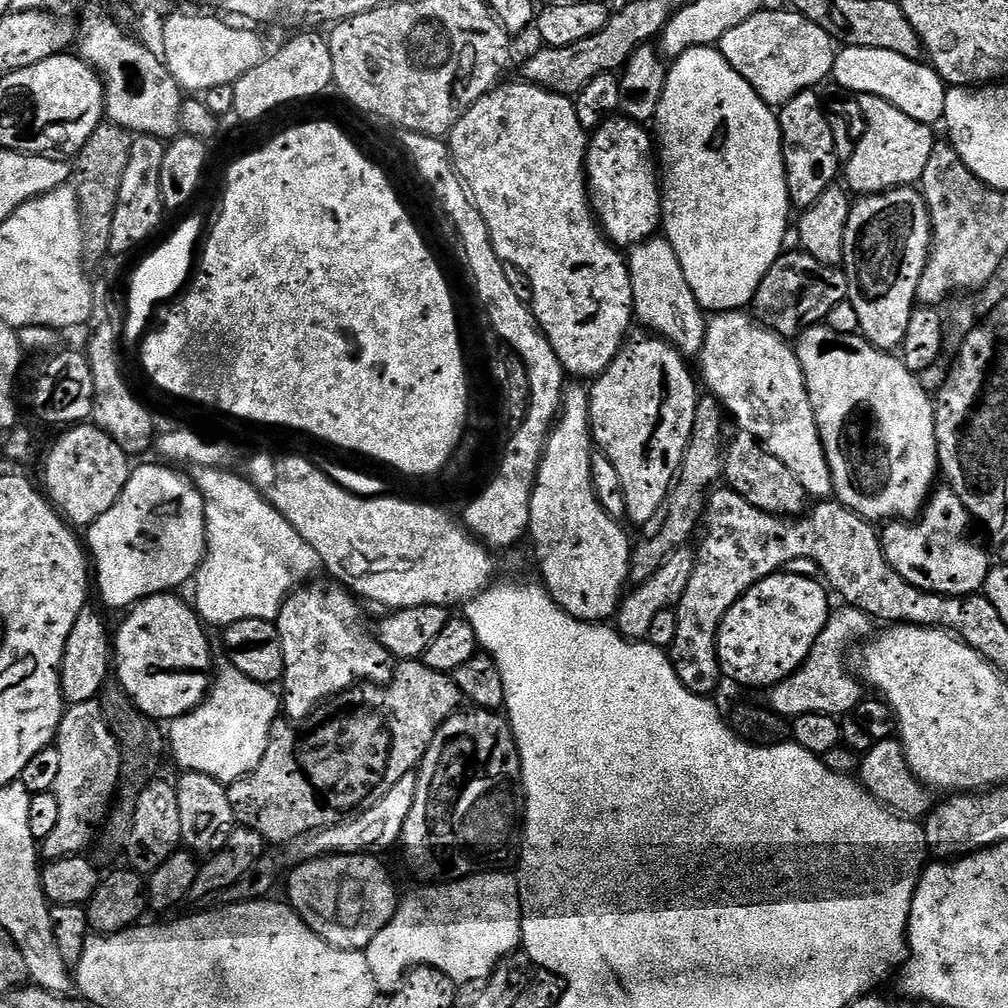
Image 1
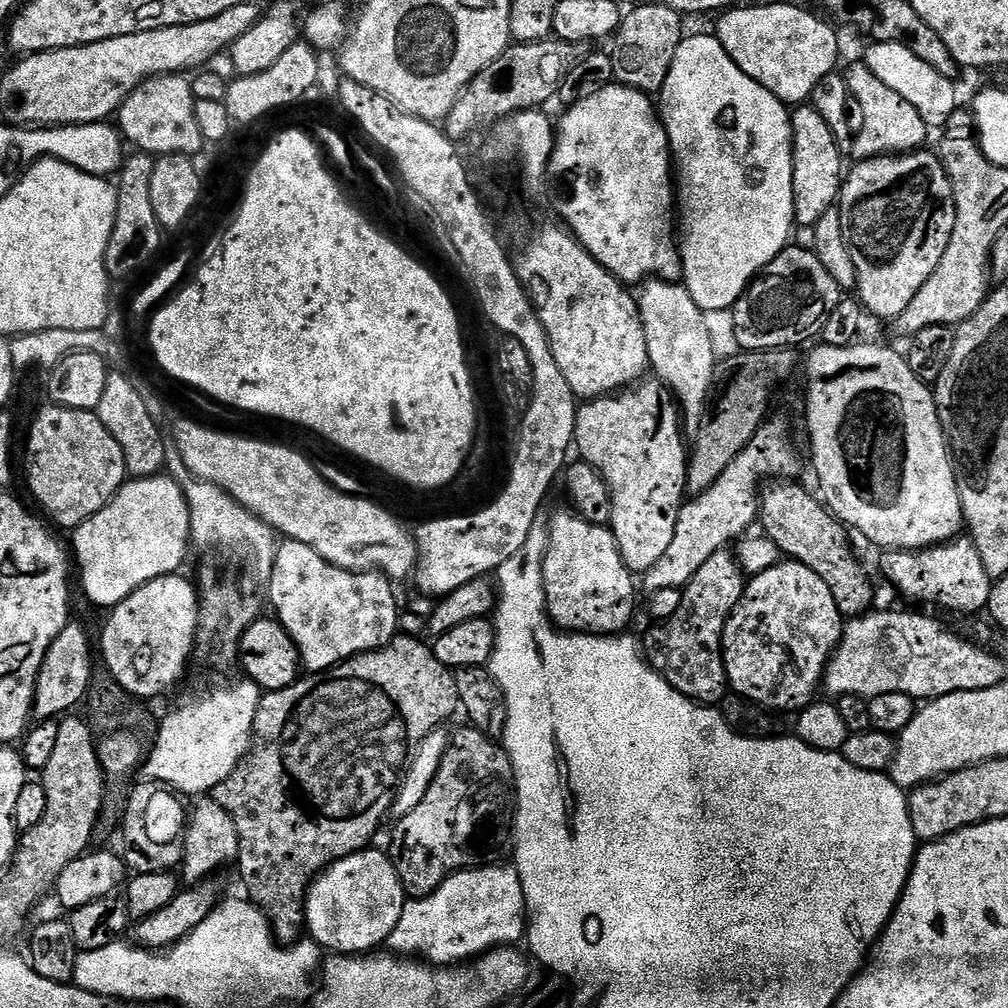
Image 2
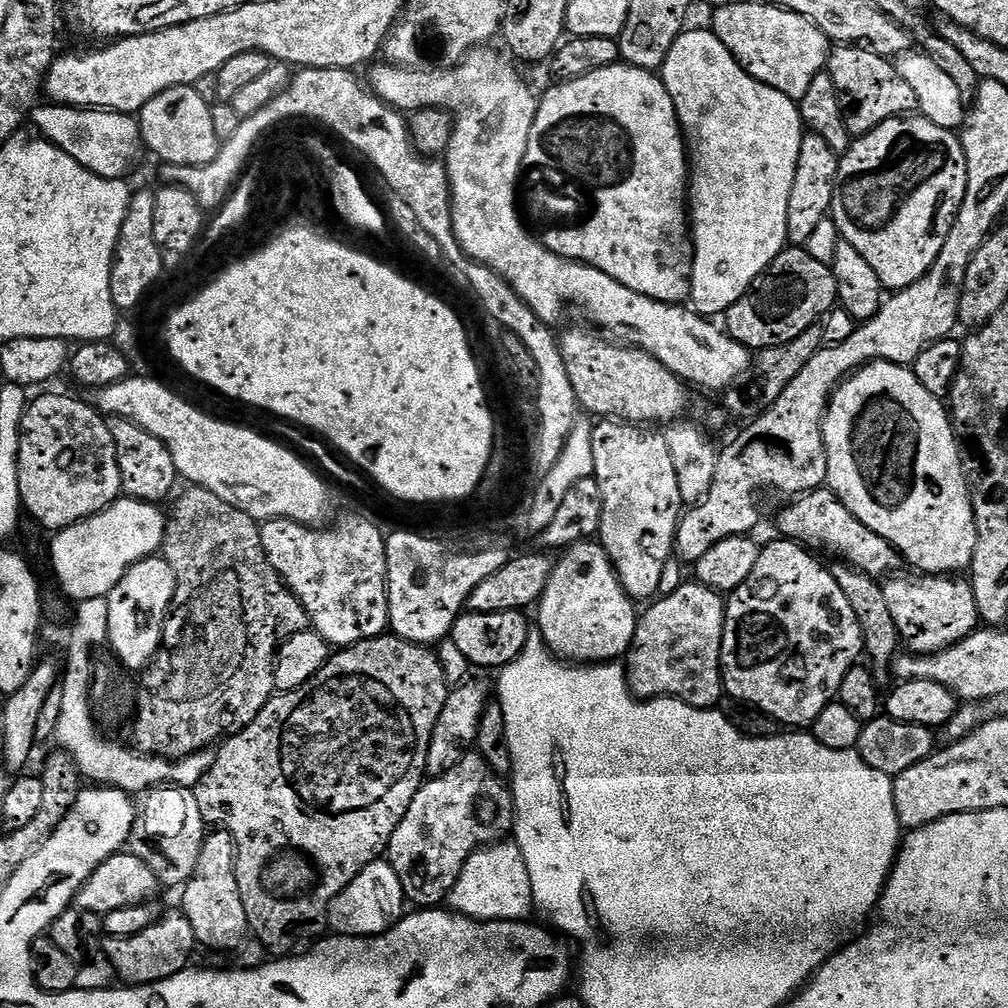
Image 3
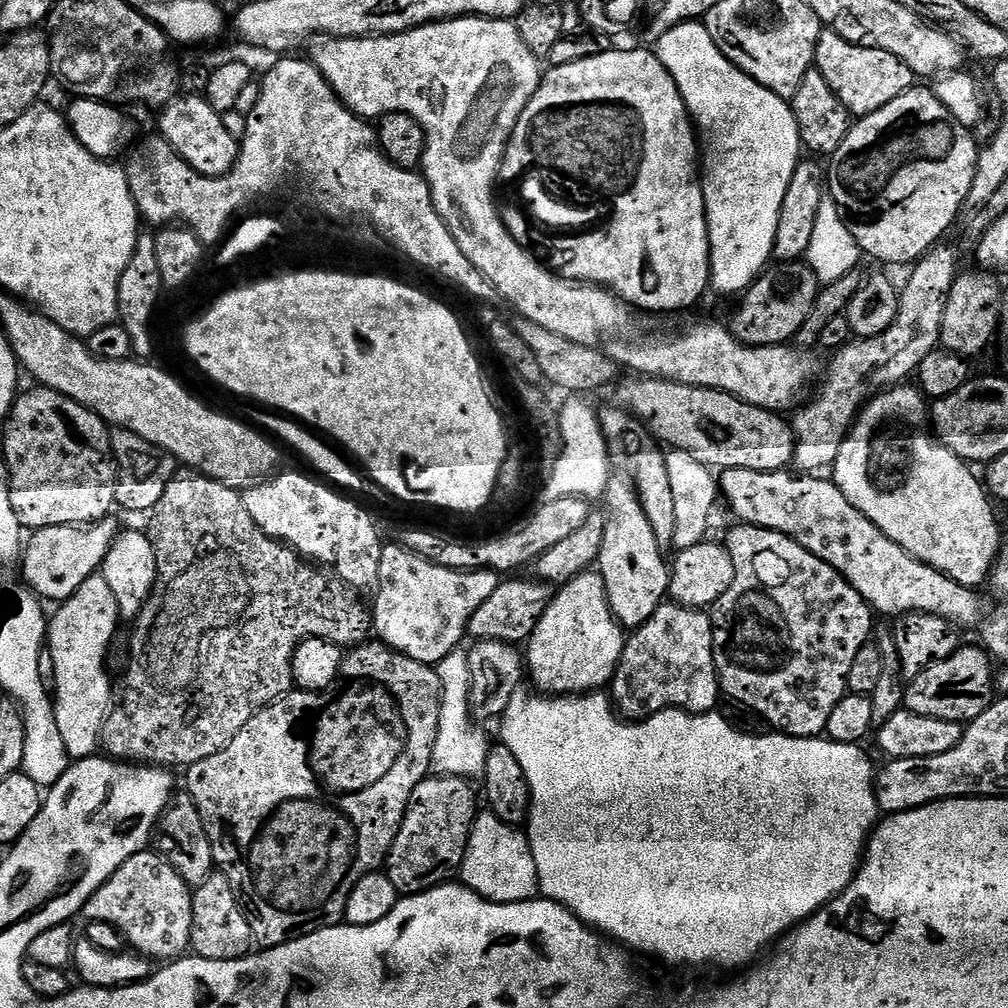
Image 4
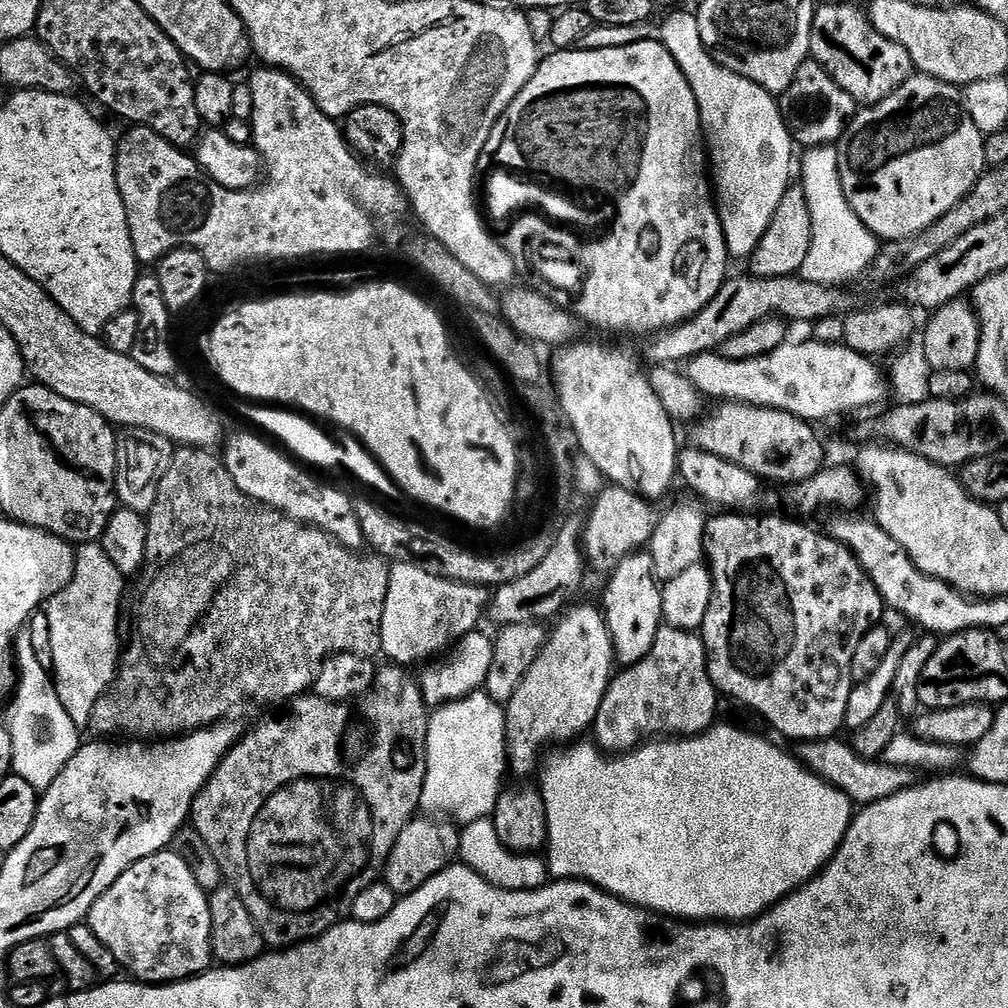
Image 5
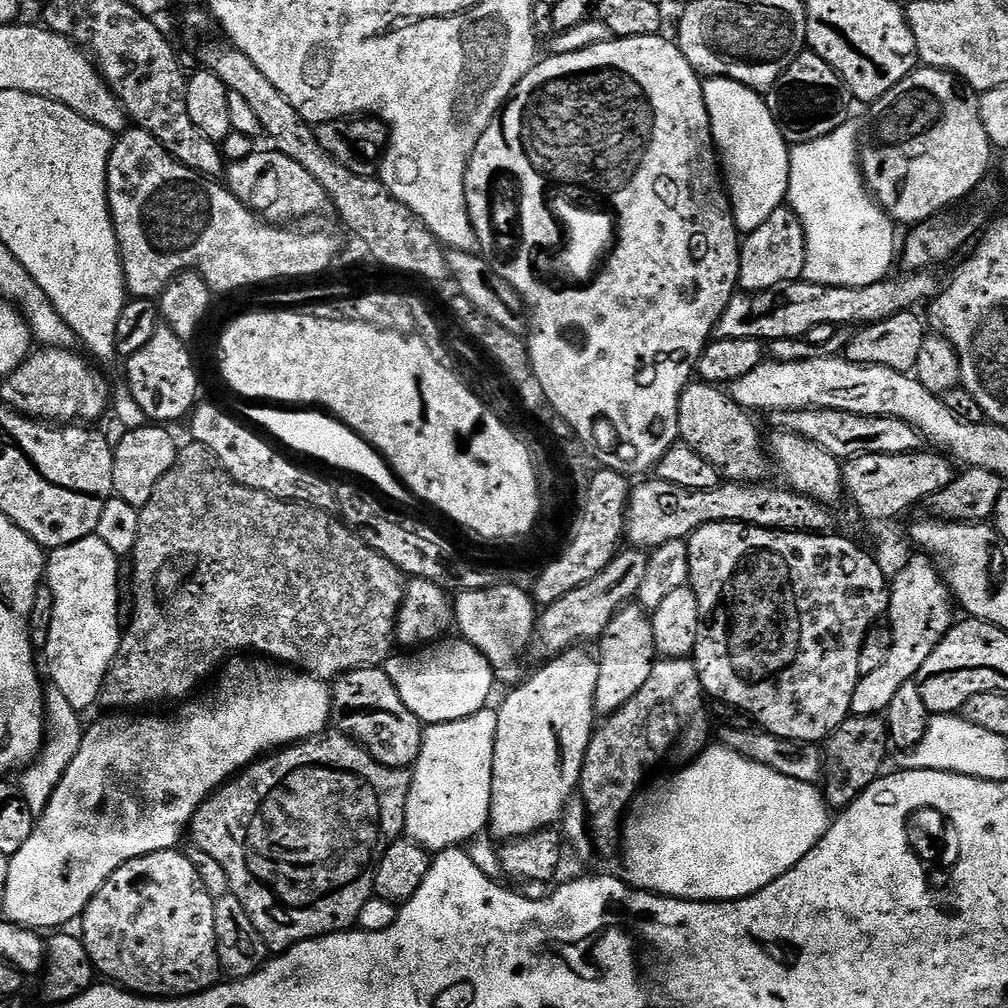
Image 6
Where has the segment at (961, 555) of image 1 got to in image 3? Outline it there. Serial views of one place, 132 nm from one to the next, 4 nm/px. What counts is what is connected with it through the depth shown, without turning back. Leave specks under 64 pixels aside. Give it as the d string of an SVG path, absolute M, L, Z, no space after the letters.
M956 574L904 575L893 575L891 578L885 579L883 585L886 603L890 605L890 614L894 618L894 626L898 626L898 634L902 638L905 649L917 656L935 656L936 653L966 639L971 632L975 632L981 627L982 621L978 614L978 602L974 600L974 590L967 579Z

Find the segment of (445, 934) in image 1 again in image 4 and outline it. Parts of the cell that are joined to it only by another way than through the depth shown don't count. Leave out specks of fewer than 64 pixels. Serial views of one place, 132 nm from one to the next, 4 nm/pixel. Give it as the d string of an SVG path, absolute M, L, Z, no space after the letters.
M491 810L481 811L472 824L458 876L467 888L499 904L534 900L540 892L538 866L534 866L534 854L527 831L515 824L502 822L502 818L495 816Z

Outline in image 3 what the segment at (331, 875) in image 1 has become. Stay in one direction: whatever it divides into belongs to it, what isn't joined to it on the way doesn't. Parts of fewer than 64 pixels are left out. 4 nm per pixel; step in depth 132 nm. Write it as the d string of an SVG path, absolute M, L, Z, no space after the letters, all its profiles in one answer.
M383 859L366 866L328 907L328 928L337 936L383 936L406 912L402 882Z

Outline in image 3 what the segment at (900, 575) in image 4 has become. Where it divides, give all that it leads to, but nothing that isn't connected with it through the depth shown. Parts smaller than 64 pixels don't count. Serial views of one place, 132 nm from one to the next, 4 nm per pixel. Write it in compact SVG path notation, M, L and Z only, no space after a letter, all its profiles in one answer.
M831 490L806 492L788 502L780 512L779 535L812 550L832 548L836 558L845 564L851 564L860 572L865 572L867 576L884 578L901 571L902 557L893 544L874 534L870 526L858 522L858 518L854 518L854 514L846 510L844 503Z

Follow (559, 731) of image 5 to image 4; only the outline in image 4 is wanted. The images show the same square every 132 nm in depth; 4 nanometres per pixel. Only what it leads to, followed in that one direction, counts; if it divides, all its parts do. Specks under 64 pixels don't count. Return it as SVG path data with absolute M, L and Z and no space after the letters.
M589 570L563 585L553 595L546 614L542 614L538 626L526 641L526 672L530 680L540 687L537 689L544 694L574 696L595 692L611 685L612 675L616 672L625 643L626 632L620 627L612 614L611 606L608 605L604 580L599 571Z

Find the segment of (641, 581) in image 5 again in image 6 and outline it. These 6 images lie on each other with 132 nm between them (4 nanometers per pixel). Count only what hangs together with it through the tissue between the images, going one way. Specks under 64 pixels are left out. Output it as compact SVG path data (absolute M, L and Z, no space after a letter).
M629 602L614 614L598 641L598 690L594 690L597 717L607 718L620 709L627 700L642 690L650 670L656 664L658 653L651 615L639 603Z

